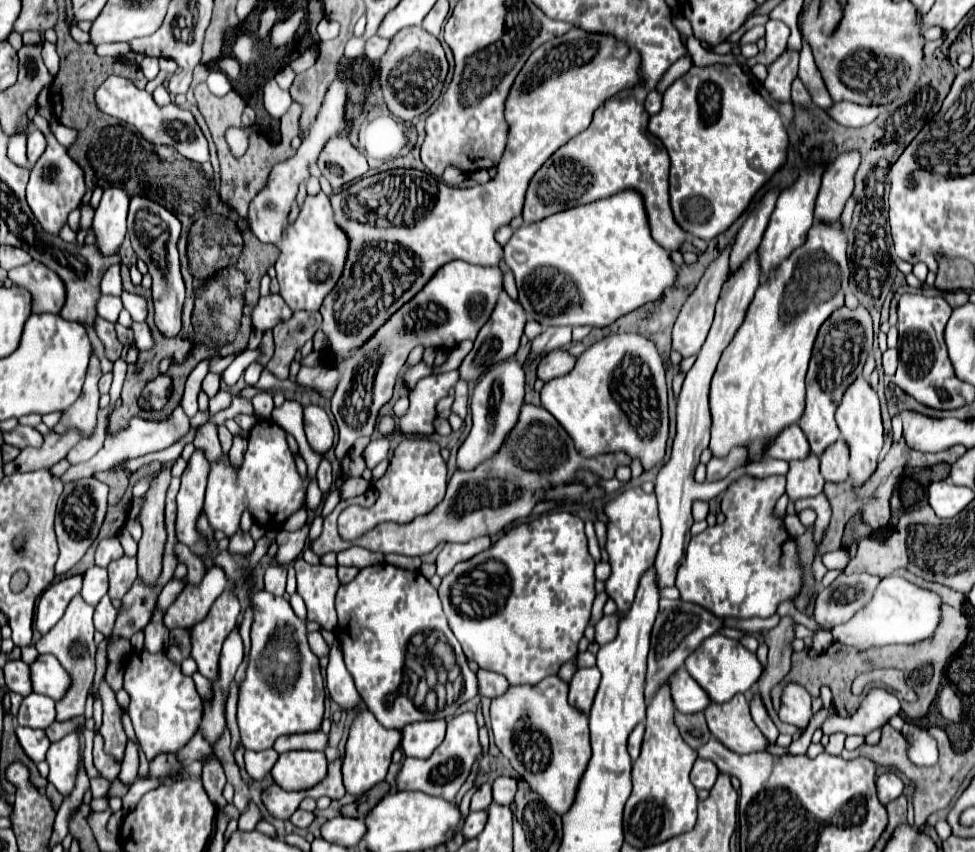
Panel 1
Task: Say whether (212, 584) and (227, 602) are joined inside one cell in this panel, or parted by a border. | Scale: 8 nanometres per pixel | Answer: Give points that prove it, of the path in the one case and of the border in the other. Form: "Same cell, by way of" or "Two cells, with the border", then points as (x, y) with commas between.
Two cells, with the border (190, 629), (207, 617), (215, 600), (225, 590), (229, 589)

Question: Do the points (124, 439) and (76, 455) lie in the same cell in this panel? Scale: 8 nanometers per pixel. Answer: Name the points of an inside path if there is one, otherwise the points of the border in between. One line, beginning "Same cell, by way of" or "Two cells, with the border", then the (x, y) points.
Two cells, with the border (71, 465), (77, 465), (81, 462), (86, 462), (87, 460), (90, 460), (95, 454), (97, 454), (97, 452), (103, 447), (104, 431), (107, 427)

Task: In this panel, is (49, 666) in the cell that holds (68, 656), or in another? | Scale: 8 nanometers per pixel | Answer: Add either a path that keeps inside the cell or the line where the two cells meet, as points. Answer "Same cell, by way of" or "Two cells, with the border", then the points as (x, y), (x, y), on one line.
Two cells, with the border (39, 653), (54, 654), (61, 663), (61, 666), (65, 667), (66, 673), (69, 673), (72, 680), (69, 689), (65, 692), (65, 697), (56, 703)

